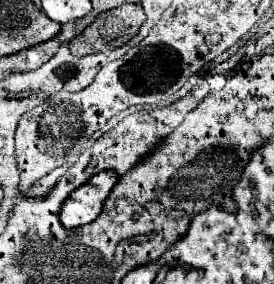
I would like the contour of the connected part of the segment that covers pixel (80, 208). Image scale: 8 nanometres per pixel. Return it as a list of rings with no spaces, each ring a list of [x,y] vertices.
[[[105,170],[101,174],[95,174],[83,186],[79,186],[61,208],[61,224],[65,228],[77,228],[93,222],[93,218],[97,218],[97,214],[101,212],[103,202],[111,194],[113,186],[117,184],[117,180],[119,176],[115,170],[109,172]]]

